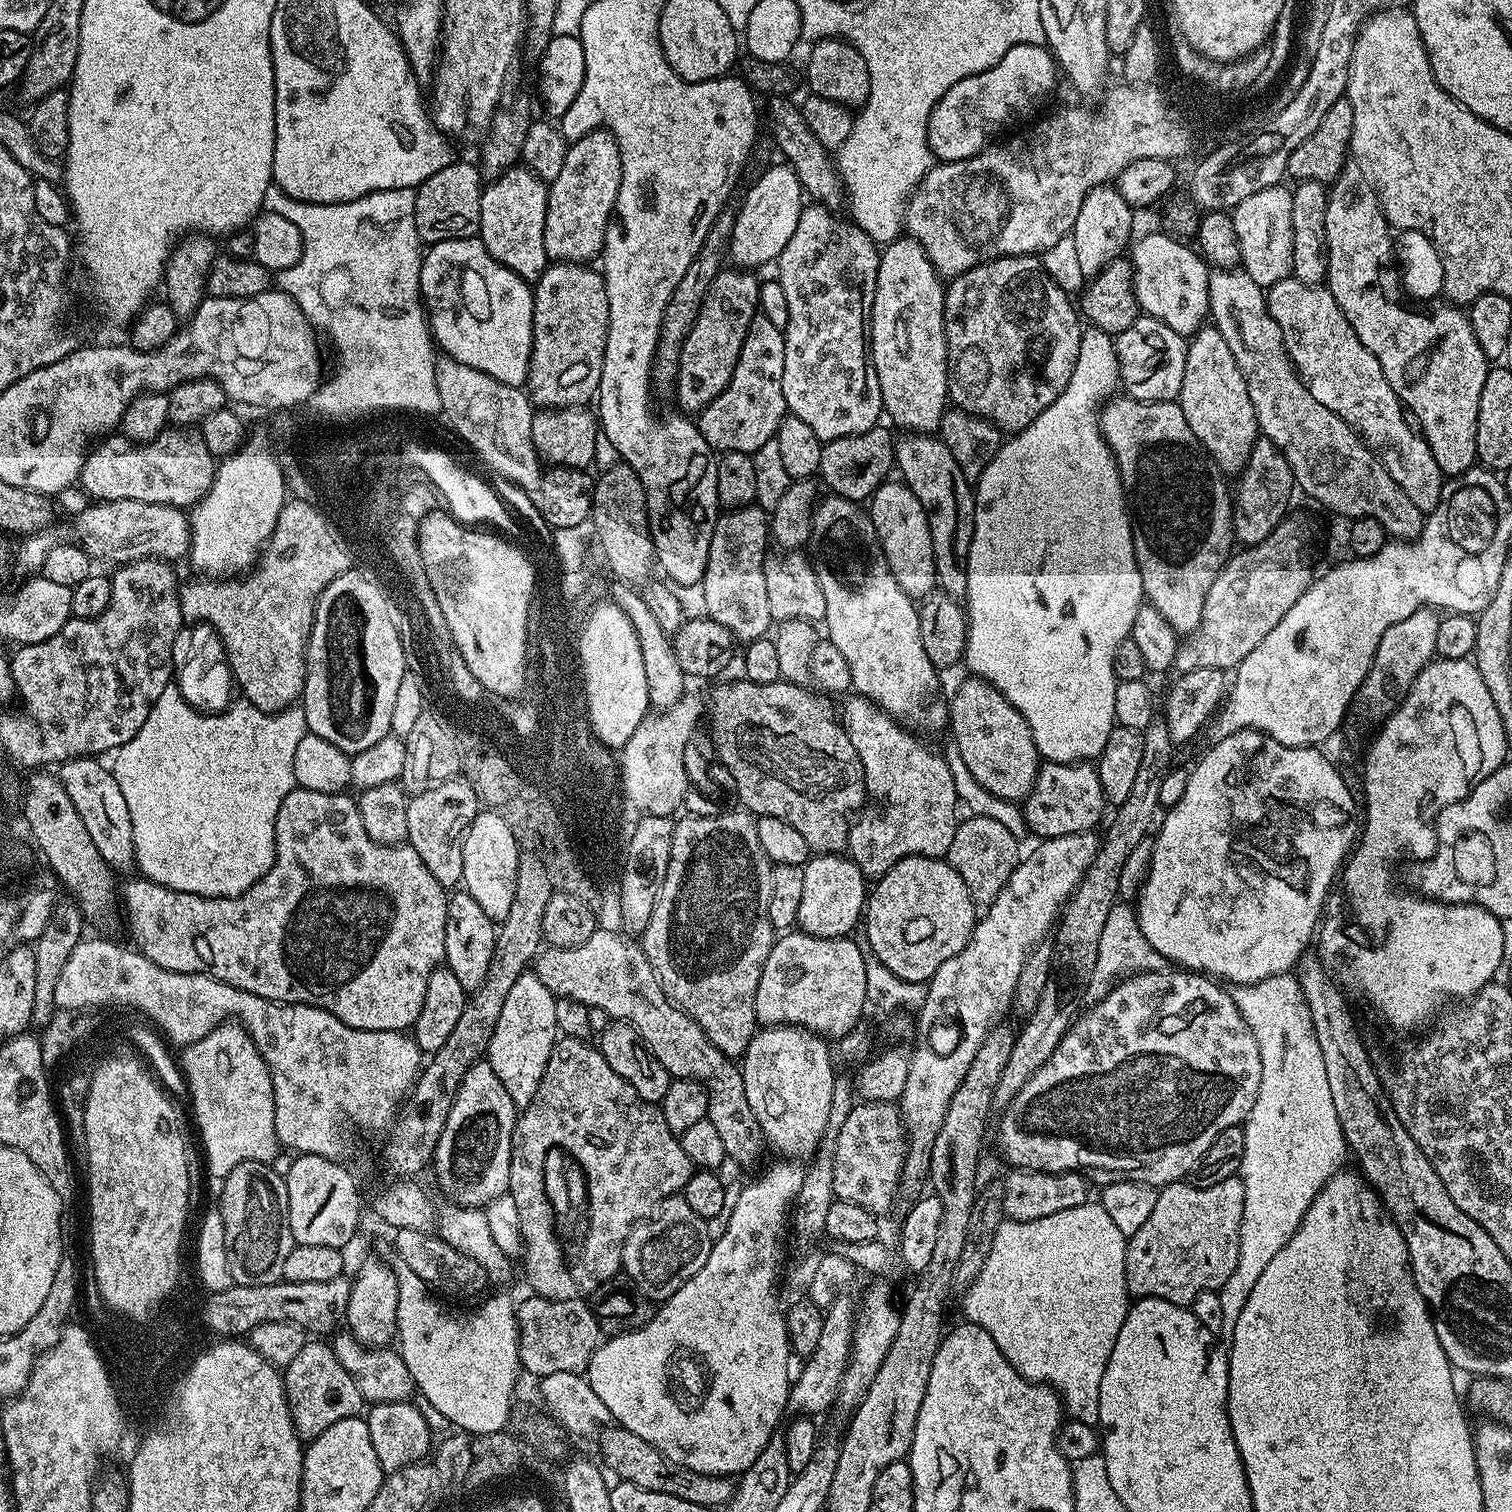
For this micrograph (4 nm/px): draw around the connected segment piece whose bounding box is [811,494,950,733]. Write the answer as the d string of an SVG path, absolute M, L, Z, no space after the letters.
M828 494L828 497L823 500L824 497L815 505L811 517L811 539L813 541L820 540L820 549L817 550L816 556L814 555L814 567L818 574L818 582L822 586L822 594L826 598L826 614L824 615L823 623L825 625L828 624L827 639L831 640L834 646L838 646L838 650L842 653L842 658L846 658L846 664L850 666L850 678L852 679L852 688L855 695L866 697L869 702L878 705L887 716L893 716L895 720L900 721L909 730L919 730L924 733L940 732L944 728L945 731L950 724L950 708L945 701L944 704L940 701L941 673L932 665L930 658L926 658L926 650L922 647L920 613L917 605L912 597L906 594L906 590L902 590L902 586L898 586L898 578L894 578L894 574L886 562L886 554L884 553L884 547L880 544L879 535L872 529L871 515L865 509L863 512L860 509L863 507L859 503L845 500L843 496Z

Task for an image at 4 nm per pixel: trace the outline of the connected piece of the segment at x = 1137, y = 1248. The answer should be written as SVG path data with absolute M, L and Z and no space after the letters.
M1236 1174L1208 1182L1212 1184L1206 1185L1205 1188L1188 1183L1192 1182L1163 1185L1157 1191L1150 1218L1146 1218L1138 1234L1127 1237L1126 1282L1133 1297L1157 1296L1175 1304L1188 1306L1200 1292L1219 1290L1226 1278L1234 1274L1234 1266L1238 1266L1244 1183Z

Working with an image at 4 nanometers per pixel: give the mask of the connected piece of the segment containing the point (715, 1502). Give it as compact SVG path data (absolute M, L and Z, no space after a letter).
M613 1428L608 1434L608 1441L601 1446L604 1455L603 1463L608 1463L607 1471L613 1472L621 1481L637 1484L651 1492L665 1492L674 1498L682 1498L686 1502L694 1502L698 1506L706 1506L710 1510L719 1509L732 1498L734 1484L727 1476L711 1476L701 1472L691 1472L684 1464L673 1464L656 1449L646 1442L646 1438L638 1438L625 1428Z

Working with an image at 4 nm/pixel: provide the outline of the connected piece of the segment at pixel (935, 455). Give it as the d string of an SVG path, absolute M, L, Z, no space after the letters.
M904 434L896 440L896 463L903 481L922 502L928 514L930 538L934 546L934 562L938 584L953 598L964 596L968 556L976 526L977 502L973 485L964 477L954 454L944 445L943 440L932 434Z

